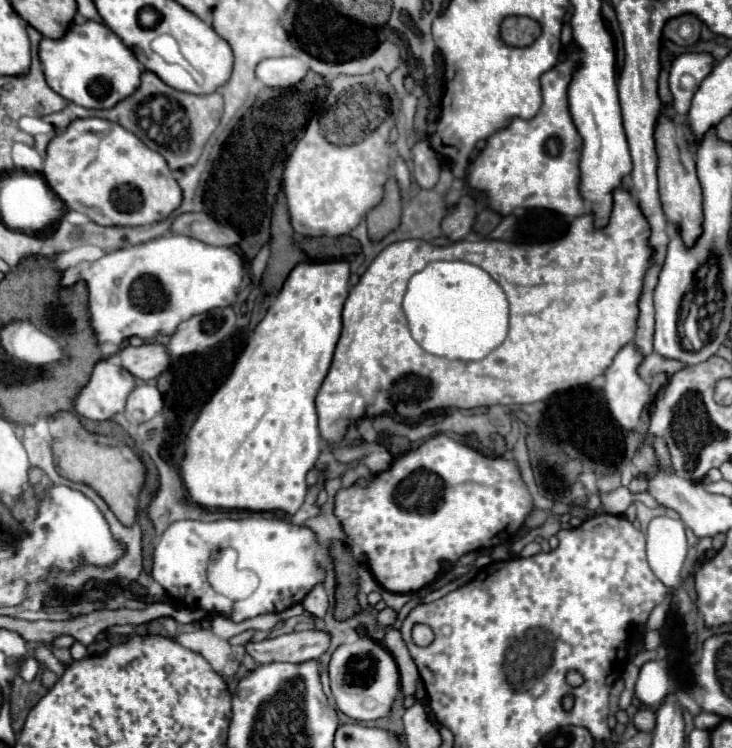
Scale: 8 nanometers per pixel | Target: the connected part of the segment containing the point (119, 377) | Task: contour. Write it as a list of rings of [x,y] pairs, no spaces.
[[[98,361],[88,383],[74,399],[74,411],[86,419],[106,421],[124,411],[126,397],[134,389],[134,377],[110,361]]]

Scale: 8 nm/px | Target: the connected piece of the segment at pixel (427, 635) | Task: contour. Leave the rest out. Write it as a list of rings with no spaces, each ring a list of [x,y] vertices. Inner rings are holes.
[[[416,625],[414,629],[412,629],[412,639],[414,639],[414,643],[416,645],[428,645],[428,643],[432,643],[432,639],[434,639],[434,635],[432,635],[432,629],[428,627],[428,625]]]

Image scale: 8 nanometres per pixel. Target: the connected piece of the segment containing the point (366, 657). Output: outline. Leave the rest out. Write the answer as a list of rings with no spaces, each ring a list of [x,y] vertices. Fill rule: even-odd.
[[[362,637],[354,643],[340,645],[332,653],[328,671],[334,703],[344,715],[356,721],[372,721],[390,713],[390,705],[400,691],[400,675],[394,657],[378,641]]]

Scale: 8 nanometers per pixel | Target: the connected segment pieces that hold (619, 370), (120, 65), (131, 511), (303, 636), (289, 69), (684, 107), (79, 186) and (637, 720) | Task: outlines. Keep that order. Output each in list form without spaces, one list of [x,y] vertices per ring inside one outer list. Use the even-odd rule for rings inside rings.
[[[628,343],[628,345],[624,345],[618,351],[616,359],[612,361],[612,365],[604,373],[604,387],[602,387],[602,391],[604,391],[604,397],[606,397],[608,411],[614,417],[614,421],[622,429],[626,429],[626,431],[634,431],[638,427],[642,409],[650,401],[648,383],[644,379],[640,379],[640,375],[636,375],[636,367],[640,365],[640,359],[642,359],[642,355],[636,351],[634,343]]]
[[[72,23],[60,39],[42,39],[38,55],[50,89],[88,109],[108,109],[132,95],[140,85],[140,63],[134,53],[104,23]]]
[[[62,413],[50,421],[50,435],[58,473],[74,483],[90,485],[108,503],[120,523],[132,525],[136,519],[136,495],[144,481],[144,465],[136,453],[116,439],[86,431],[72,413]]]
[[[302,631],[280,635],[274,639],[264,639],[258,643],[248,641],[244,649],[256,663],[304,663],[310,659],[318,659],[328,649],[328,645],[330,635],[326,631]]]
[[[296,57],[264,59],[256,67],[256,77],[266,87],[292,87],[304,75],[306,75],[306,69]]]
[[[682,53],[674,59],[670,69],[670,91],[674,95],[674,109],[680,117],[688,113],[692,95],[710,71],[712,57],[708,53]]]
[[[74,119],[62,133],[54,135],[54,139],[46,147],[44,169],[42,175],[50,189],[74,211],[88,215],[98,225],[150,225],[166,219],[182,201],[182,189],[172,177],[166,159],[144,147],[136,135],[120,127],[118,123],[106,119]]]
[[[640,709],[640,711],[632,717],[632,723],[636,725],[638,731],[652,731],[654,725],[656,725],[656,715],[654,715],[654,711],[650,711],[650,709]]]

